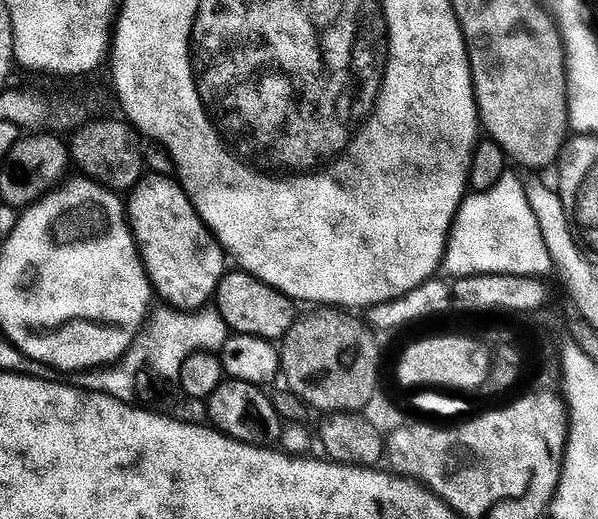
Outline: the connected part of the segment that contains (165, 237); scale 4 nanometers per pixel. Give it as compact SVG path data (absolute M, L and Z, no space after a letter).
M165 183L145 184L138 184L128 194L129 201L127 197L127 228L137 247L141 268L152 292L156 296L158 293L169 307L177 311L197 311L193 309L201 309L214 300L219 273L213 270L212 259L177 210L178 194L173 194Z

